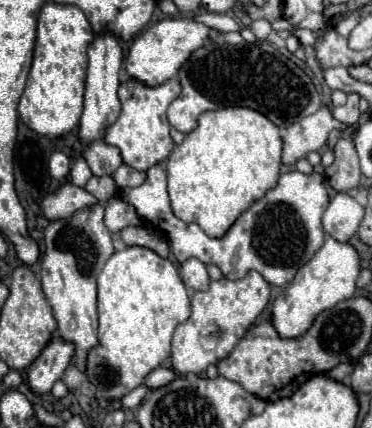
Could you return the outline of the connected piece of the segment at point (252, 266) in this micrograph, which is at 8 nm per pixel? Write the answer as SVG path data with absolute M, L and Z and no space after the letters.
M161 166L149 168L147 180L135 188L123 188L119 198L131 204L145 224L165 236L177 262L183 264L189 258L197 258L203 264L215 264L229 280L239 280L249 270L257 270L269 284L275 286L287 286L295 278L295 272L311 260L315 252L319 252L323 244L321 238L325 238L321 216L329 204L325 176L317 172L311 176L297 170L285 172L279 176L277 186L261 200L255 200L221 238L211 238L197 224L185 224L173 214L167 196L167 176Z

